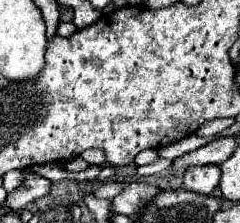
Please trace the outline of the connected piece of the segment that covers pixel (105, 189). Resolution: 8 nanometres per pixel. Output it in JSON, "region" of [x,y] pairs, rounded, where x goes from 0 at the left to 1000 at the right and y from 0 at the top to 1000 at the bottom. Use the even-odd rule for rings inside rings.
{"region":[[[446,812],[446,821],[413,821],[413,830],[404,830],[396,883],[413,883],[413,892],[471,892],[471,883],[496,874],[504,857],[513,857],[513,830],[504,830],[504,821]]]}

